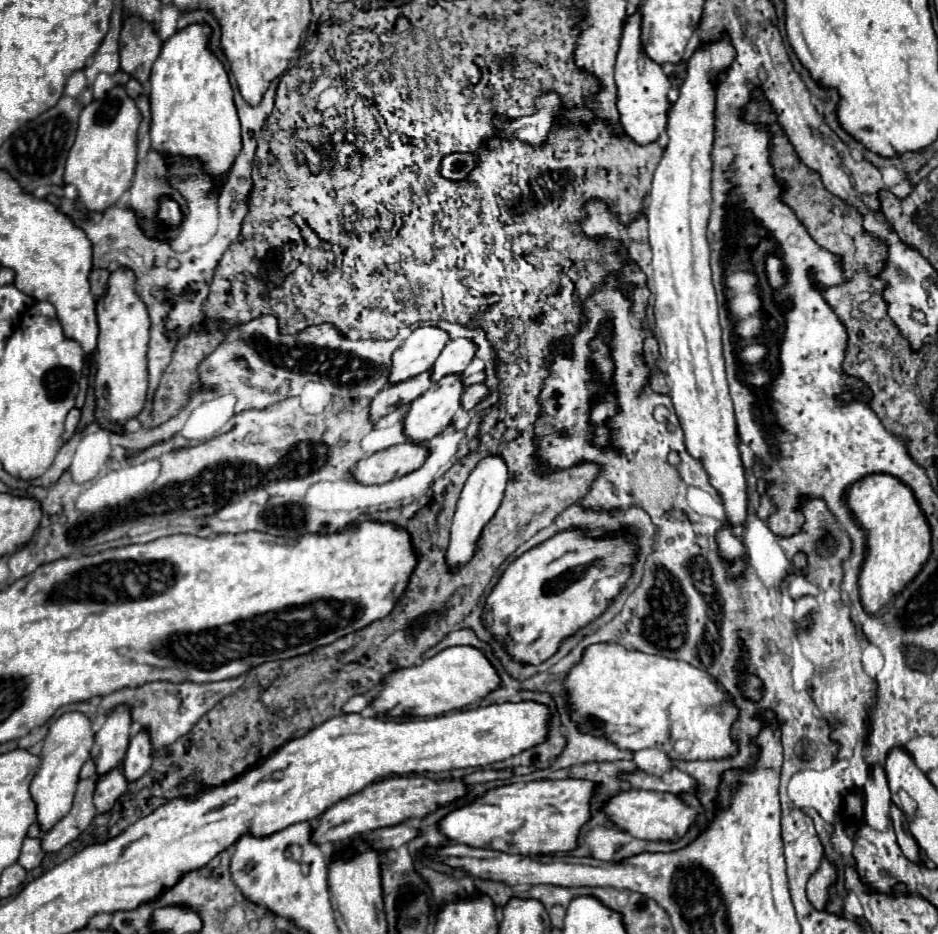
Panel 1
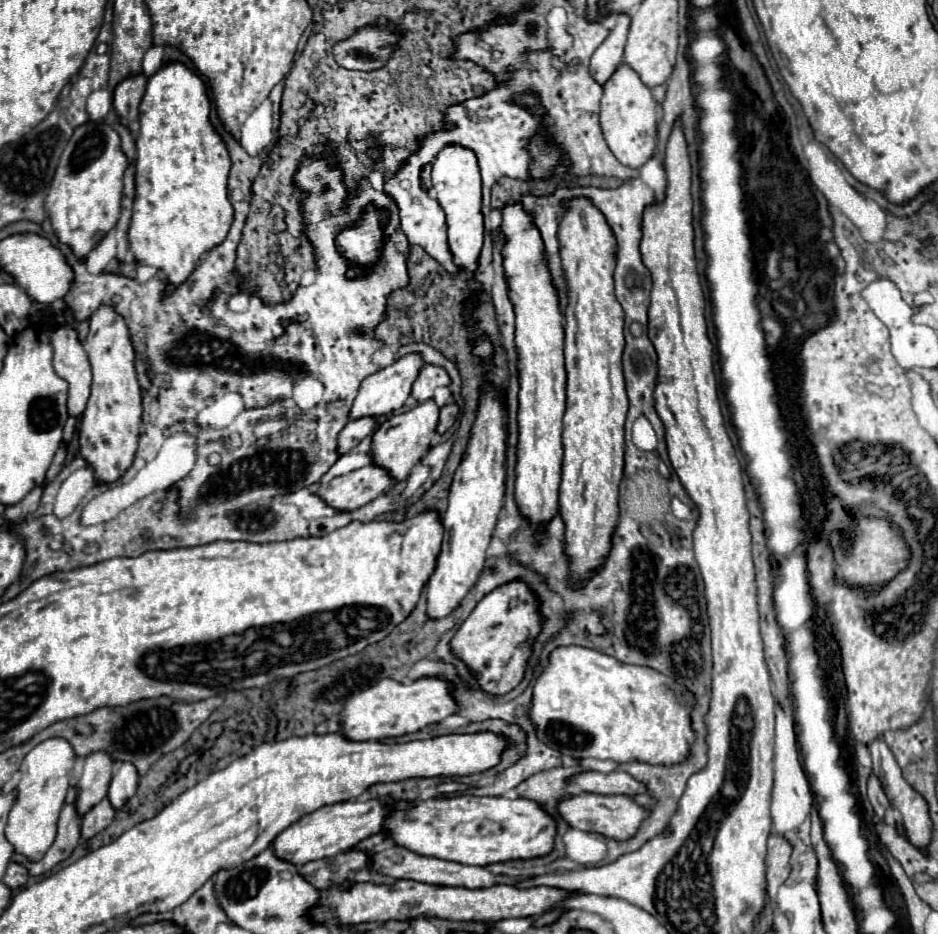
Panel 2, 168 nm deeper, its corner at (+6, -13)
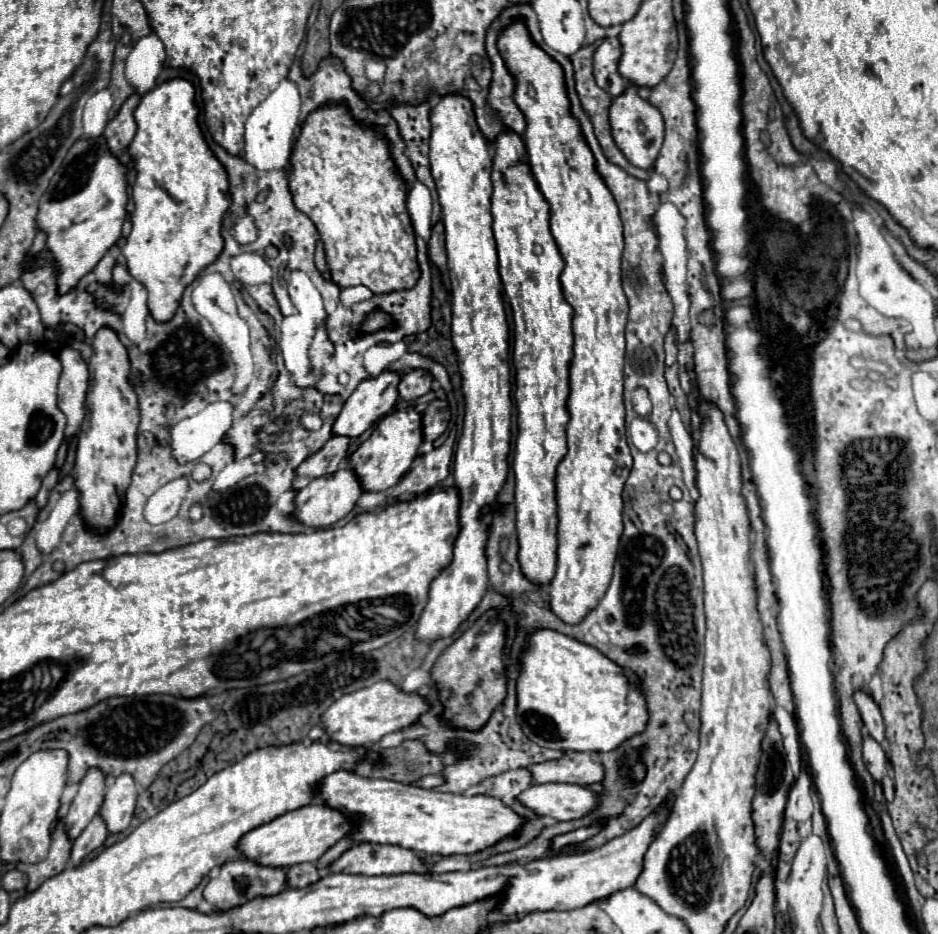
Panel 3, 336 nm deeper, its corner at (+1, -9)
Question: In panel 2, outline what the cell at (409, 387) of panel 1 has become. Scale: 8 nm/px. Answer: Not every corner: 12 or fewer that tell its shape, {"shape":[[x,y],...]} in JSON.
{"shape":[[375,417],[351,419],[339,433],[339,453],[349,453],[377,425]]}

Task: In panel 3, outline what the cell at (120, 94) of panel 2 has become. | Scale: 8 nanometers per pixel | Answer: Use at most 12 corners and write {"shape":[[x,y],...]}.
{"shape":[[130,95],[102,137],[120,157],[136,135],[134,111],[140,95]]}

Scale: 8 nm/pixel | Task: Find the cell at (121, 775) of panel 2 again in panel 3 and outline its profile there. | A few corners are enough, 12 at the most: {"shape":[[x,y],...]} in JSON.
{"shape":[[126,773],[106,789],[100,817],[108,833],[130,825],[138,797]]}

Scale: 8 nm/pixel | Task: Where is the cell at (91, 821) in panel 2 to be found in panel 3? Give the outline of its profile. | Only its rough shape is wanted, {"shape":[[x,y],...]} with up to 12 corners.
{"shape":[[100,815],[72,843],[72,865],[98,849],[108,835]]}

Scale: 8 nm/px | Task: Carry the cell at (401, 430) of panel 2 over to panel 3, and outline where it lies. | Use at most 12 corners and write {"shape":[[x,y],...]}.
{"shape":[[412,407],[384,415],[346,463],[364,493],[400,481],[422,443]]}

